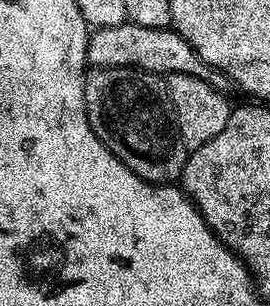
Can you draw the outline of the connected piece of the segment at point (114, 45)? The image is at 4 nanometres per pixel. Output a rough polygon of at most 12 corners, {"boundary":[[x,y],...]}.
{"boundary":[[130,22],[94,29],[87,62],[164,78],[193,74],[217,91],[231,79],[210,68],[174,28]]}

